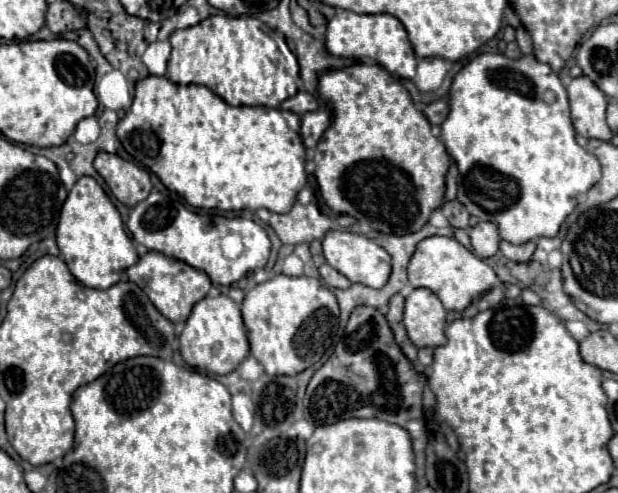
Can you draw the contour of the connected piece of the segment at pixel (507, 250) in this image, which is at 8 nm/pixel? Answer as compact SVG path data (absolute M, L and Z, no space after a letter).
M502 241L500 243L500 251L504 253L504 257L508 257L510 261L528 261L530 257L532 257L532 253L534 253L534 249L536 249L536 243L534 241L528 241L528 243L524 243L524 245L512 245L512 243L508 243L508 241Z

